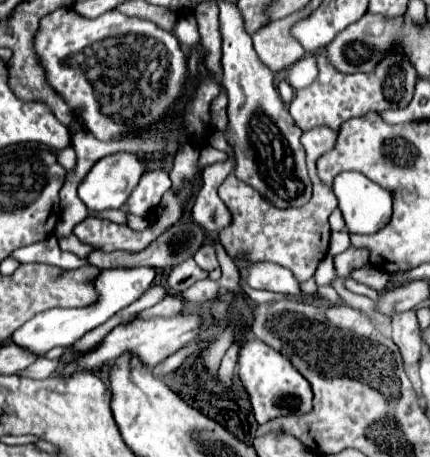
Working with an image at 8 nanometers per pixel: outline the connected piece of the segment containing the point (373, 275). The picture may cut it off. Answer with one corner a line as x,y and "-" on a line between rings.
370,263
364,265
358,271
352,271
352,279
360,281
360,283
364,283
364,285
376,289
376,291
382,291
386,287
386,283
388,283
388,275
378,271
378,269
374,269

